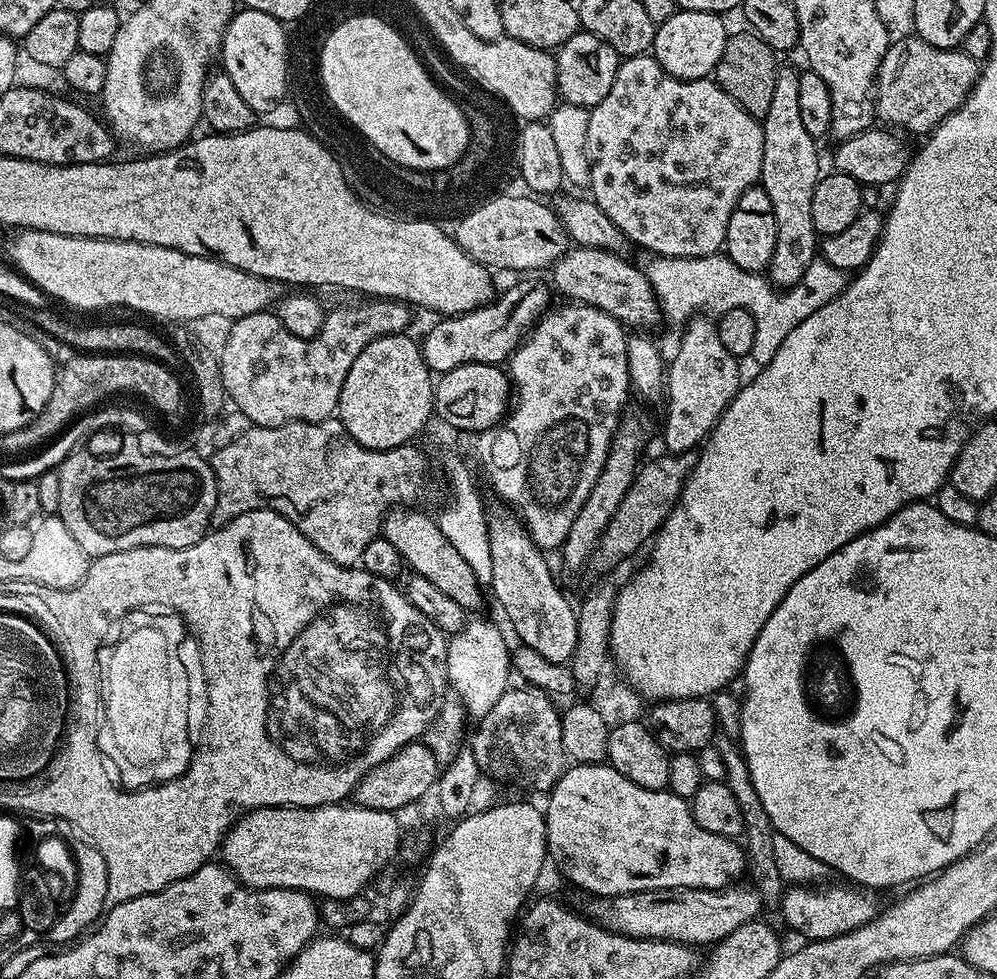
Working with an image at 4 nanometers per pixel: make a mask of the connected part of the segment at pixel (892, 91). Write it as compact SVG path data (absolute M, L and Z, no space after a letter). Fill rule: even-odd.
M915 34L900 41L891 41L876 75L876 115L879 123L893 129L905 128L908 132L931 132L950 113L958 110L958 106L962 106L976 85L980 69L981 65L963 50L930 46L930 42Z

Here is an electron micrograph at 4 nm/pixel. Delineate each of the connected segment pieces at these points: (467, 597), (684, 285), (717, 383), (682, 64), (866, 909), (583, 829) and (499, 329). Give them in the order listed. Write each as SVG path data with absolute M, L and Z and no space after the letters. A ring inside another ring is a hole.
M416 506L393 508L384 518L383 539L398 550L401 561L408 564L411 571L422 575L431 585L438 586L447 597L458 602L458 606L465 610L479 609L476 607L482 600L482 586L474 578L470 565L463 560L462 554L458 554L458 550L454 550L454 546L450 546L450 538L442 534L439 519L435 515L427 516L418 509Z
M727 254L714 256L658 256L647 257L642 269L660 303L660 310L665 321L684 326L701 314L711 314L718 318L726 310L745 308L754 318L756 327L756 346L754 360L763 366L778 354L778 346L786 342L786 334L798 326L798 322L806 322L814 310L826 306L838 294L844 292L850 279L849 273L838 270L838 266L830 266L823 258L813 260L812 265L802 274L802 278L794 286L779 289L773 286L763 275L747 272L738 266Z
M696 318L683 329L680 336L680 345L676 353L670 356L666 364L666 400L668 396L668 409L664 412L664 444L669 453L691 453L699 449L711 434L712 428L720 421L720 416L728 408L736 393L742 387L740 380L741 361L722 346L718 338L716 320L712 318Z
M677 10L670 18L666 18L666 22L656 25L656 33L650 49L651 55L656 57L656 61L660 63L666 74L679 80L702 80L711 77L722 58L722 50L726 50L726 42L730 35L730 29L724 25L724 20L723 15L715 12Z
M825 883L820 886L825 886L825 888L792 886L783 893L784 920L794 931L801 932L805 941L825 940L834 938L838 934L846 934L876 917L878 905L876 905L876 900L872 897L875 895L871 891L860 886L839 883Z
M607 762L573 763L565 767L560 781L550 789L546 799L548 808L543 815L551 863L553 860L564 871L566 879L593 892L593 897L625 896L655 888L727 888L739 881L745 871L743 847L733 837L702 830L694 822L689 801L667 790L646 790L630 782L630 778L622 778Z
M547 283L544 284L508 288L501 296L499 293L492 303L483 304L481 308L437 319L437 324L425 334L420 344L426 366L433 373L443 374L467 364L503 365L520 341L532 331L532 325L549 311L554 292Z

